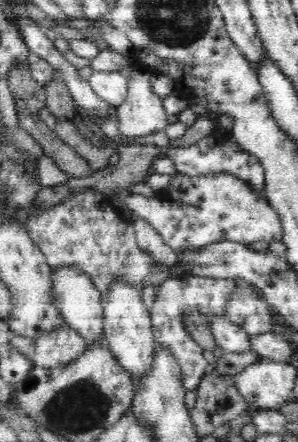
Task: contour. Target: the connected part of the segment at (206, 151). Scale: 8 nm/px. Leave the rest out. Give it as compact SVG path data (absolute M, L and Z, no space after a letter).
M209 112L209 114L212 117L209 122L212 122L215 127L208 136L187 147L169 147L163 153L173 160L179 174L195 177L209 172L231 172L235 177L247 182L253 190L264 194L265 174L262 163L238 145L234 136L231 135L231 131L226 131L218 124L218 119L214 118L219 115L215 115L213 112Z

